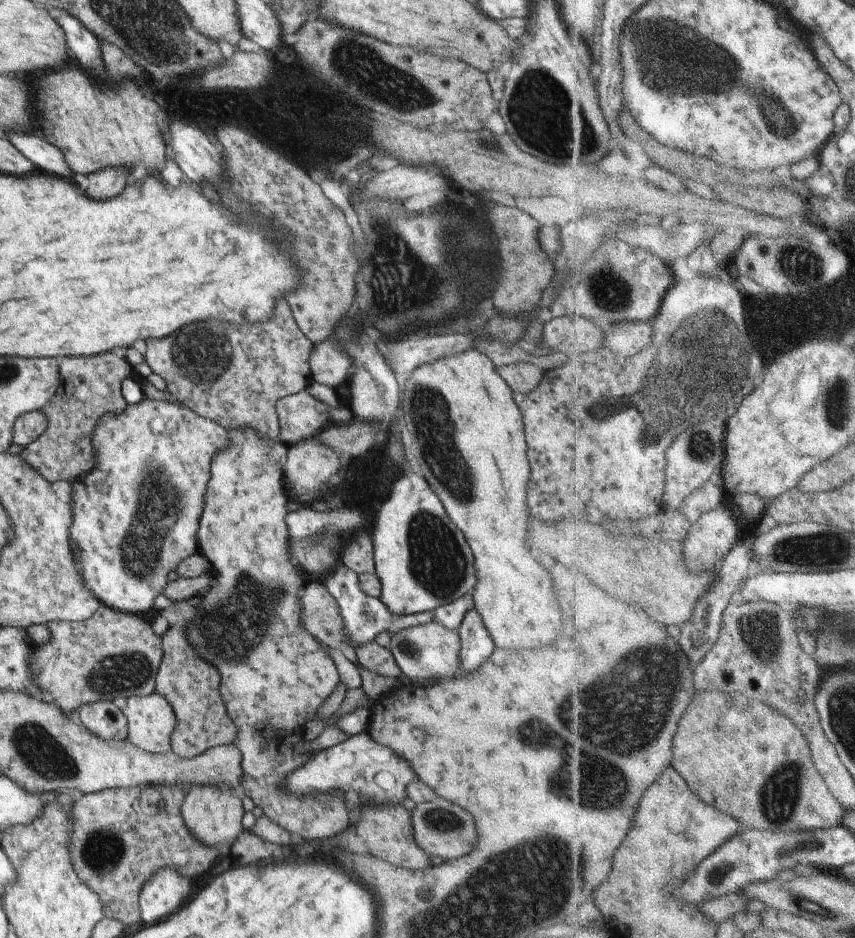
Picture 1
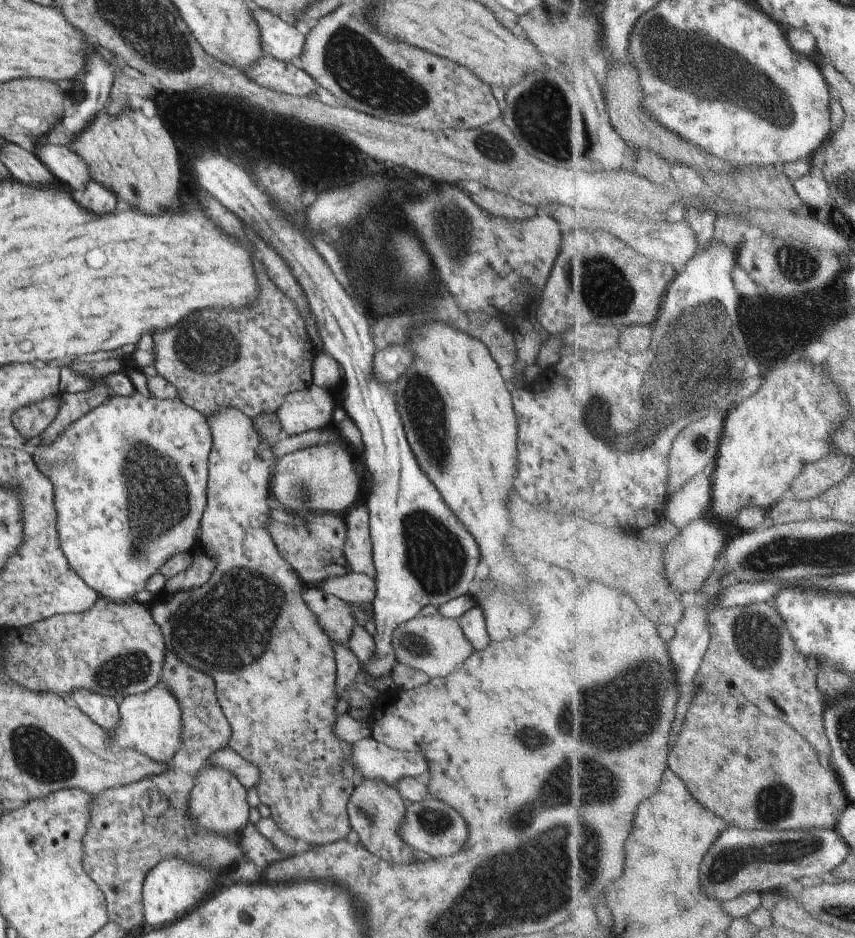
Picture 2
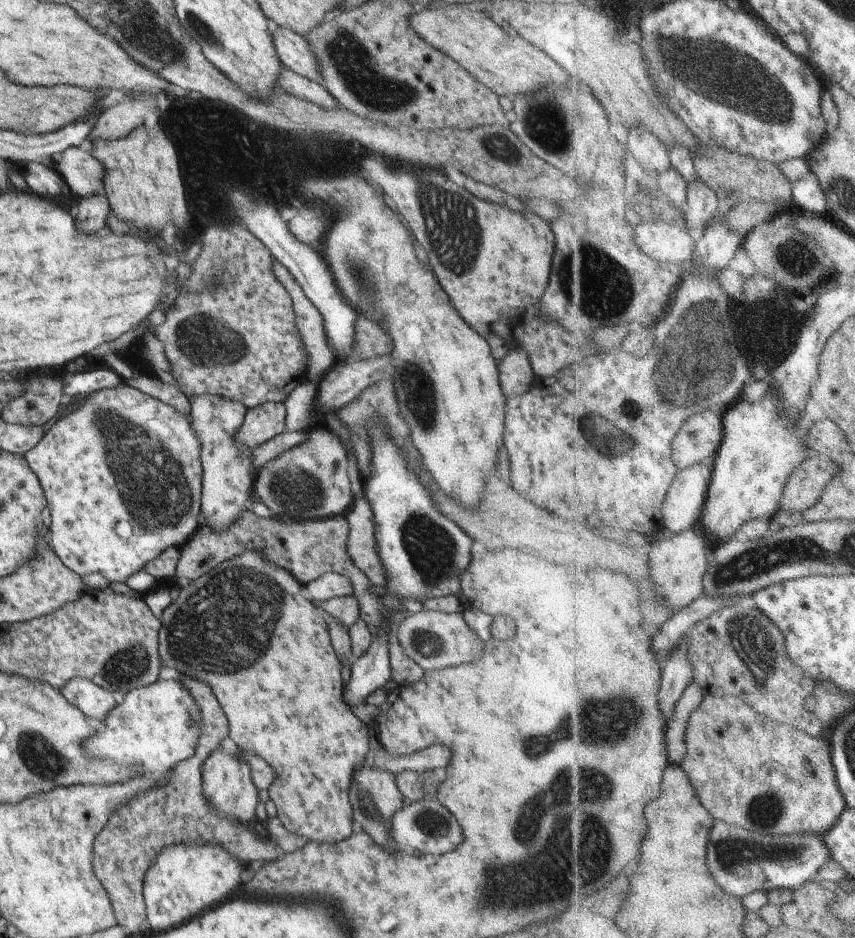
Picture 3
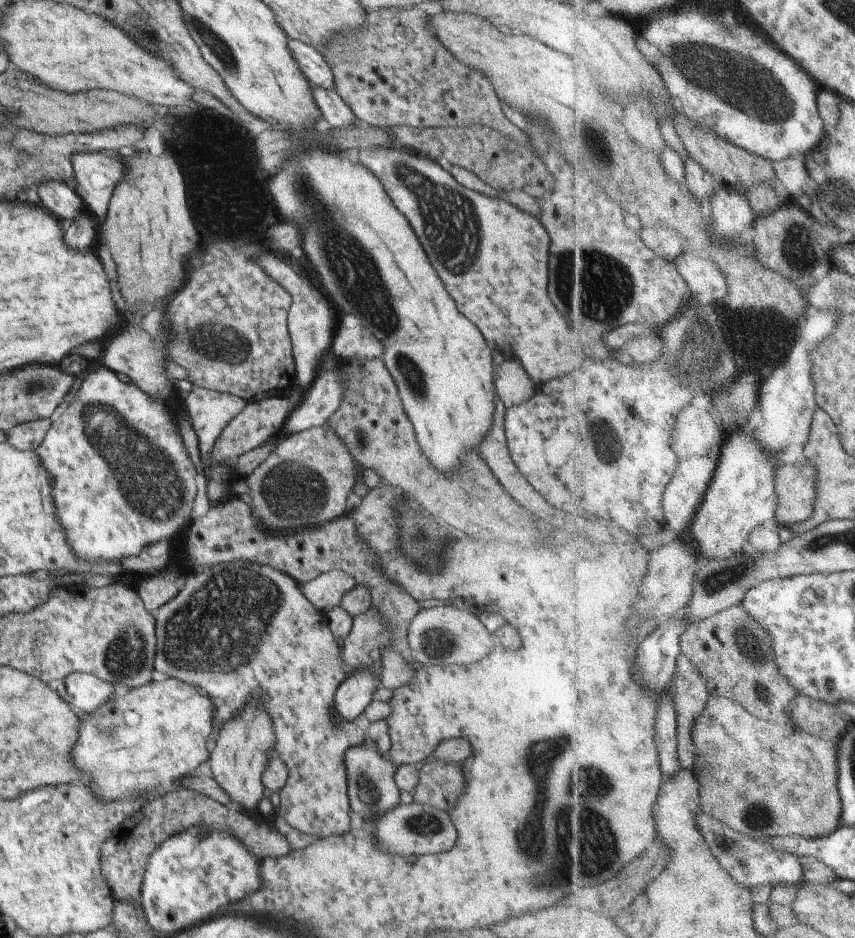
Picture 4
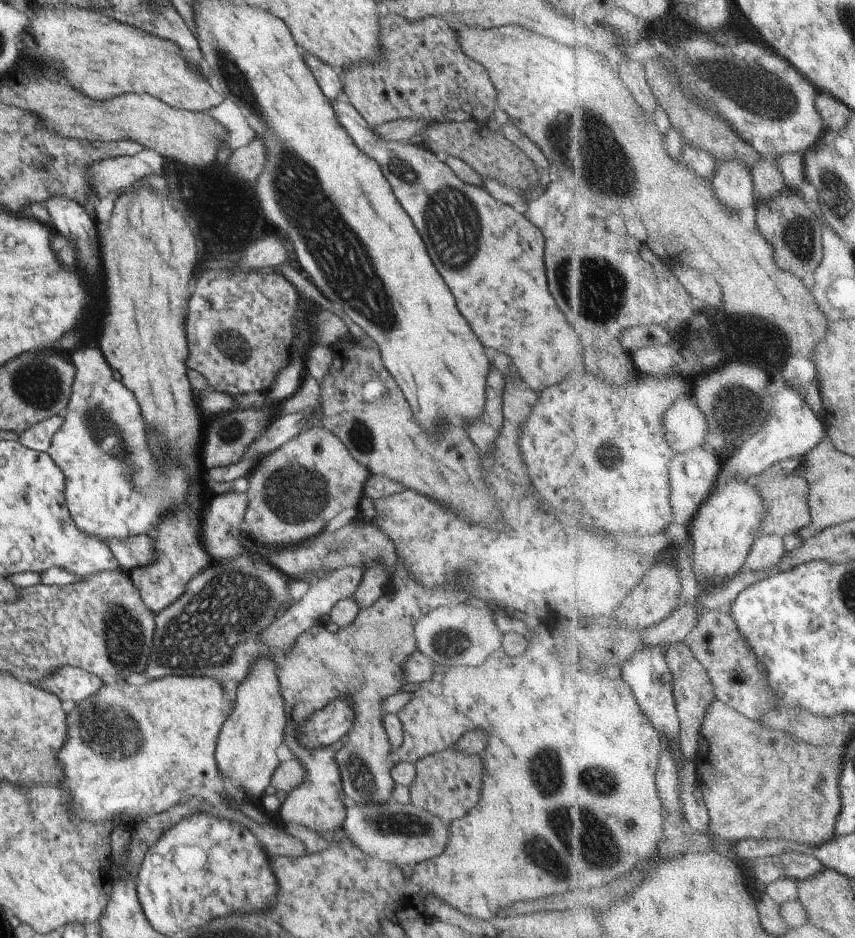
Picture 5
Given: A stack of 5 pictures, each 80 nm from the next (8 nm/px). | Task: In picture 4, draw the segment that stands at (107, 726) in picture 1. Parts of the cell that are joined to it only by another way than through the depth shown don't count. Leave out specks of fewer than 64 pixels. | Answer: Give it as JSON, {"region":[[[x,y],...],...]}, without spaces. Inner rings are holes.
{"region":[[[82,672],[67,673],[63,680],[58,680],[52,687],[67,704],[79,708],[82,714],[94,711],[114,692],[110,684]]]}

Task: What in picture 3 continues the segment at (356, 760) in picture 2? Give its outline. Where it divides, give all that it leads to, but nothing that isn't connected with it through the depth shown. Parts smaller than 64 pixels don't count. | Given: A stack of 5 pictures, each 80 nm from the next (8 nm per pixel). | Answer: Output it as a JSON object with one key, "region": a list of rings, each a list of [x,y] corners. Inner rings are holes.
{"region":[[[435,744],[428,746],[423,750],[403,755],[389,755],[385,750],[368,752],[367,761],[376,769],[383,769],[395,776],[398,772],[413,771],[421,774],[423,771],[429,771],[432,768],[447,767],[452,760],[452,752],[443,746],[443,744]]]}

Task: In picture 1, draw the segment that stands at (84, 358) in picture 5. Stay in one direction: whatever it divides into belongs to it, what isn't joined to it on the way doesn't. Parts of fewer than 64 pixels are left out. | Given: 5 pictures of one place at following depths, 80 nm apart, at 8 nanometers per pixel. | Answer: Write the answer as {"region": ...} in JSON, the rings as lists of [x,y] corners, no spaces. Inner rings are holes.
{"region":[[[144,397],[139,404],[126,404],[119,414],[103,414],[89,440],[95,464],[71,481],[68,546],[77,550],[72,562],[81,568],[84,586],[99,604],[121,614],[150,619],[156,613],[154,598],[169,584],[167,575],[175,573],[179,562],[198,552],[195,532],[203,492],[210,478],[211,460],[231,444],[227,430],[183,405]]]}

